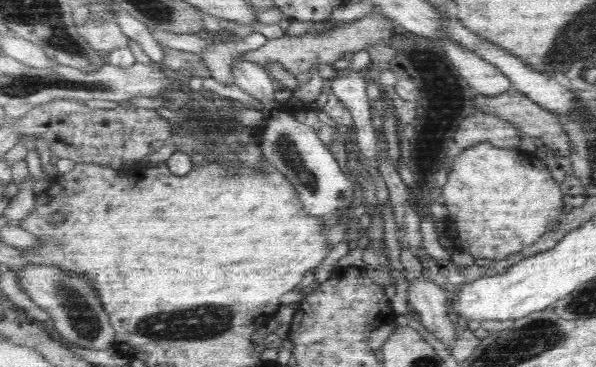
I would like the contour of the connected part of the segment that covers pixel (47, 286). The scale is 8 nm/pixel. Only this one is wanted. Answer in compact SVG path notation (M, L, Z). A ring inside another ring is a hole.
M26 263L18 273L20 289L26 293L38 307L41 307L54 322L55 330L70 343L78 347L98 351L112 348L116 335L108 323L108 315L98 303L94 289L86 285L84 277L74 273L64 273L55 265Z

